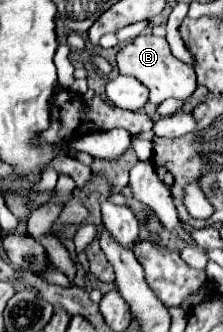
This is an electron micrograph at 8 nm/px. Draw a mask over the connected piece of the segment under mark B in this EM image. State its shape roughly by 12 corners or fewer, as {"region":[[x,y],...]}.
{"region":[[152,33],[116,55],[122,75],[150,89],[150,103],[188,99],[196,73]]}

